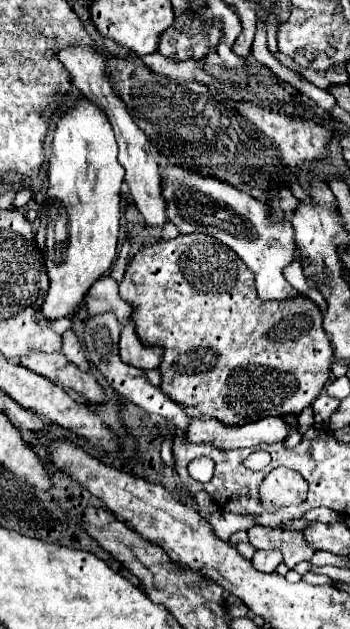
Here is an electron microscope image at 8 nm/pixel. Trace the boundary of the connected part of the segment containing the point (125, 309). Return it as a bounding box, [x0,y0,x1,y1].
[86,275,134,325]

